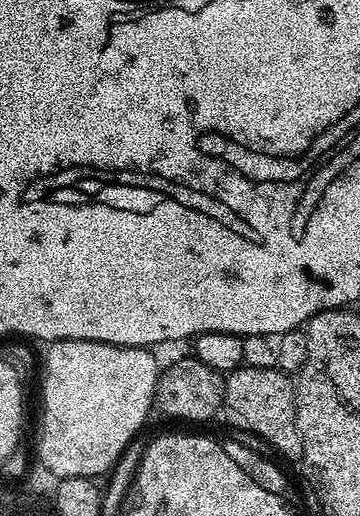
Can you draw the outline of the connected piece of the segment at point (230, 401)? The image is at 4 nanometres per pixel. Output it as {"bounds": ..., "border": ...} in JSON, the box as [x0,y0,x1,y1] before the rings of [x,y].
{"bounds":[224,366,303,459],"border":[[[238,366],[237,369],[226,375],[224,384],[224,402],[226,413],[231,413],[231,418],[239,426],[244,426],[248,435],[254,435],[260,443],[268,442],[279,454],[287,458],[302,459],[303,445],[297,428],[297,412],[295,411],[295,387],[290,373],[284,373],[279,368],[253,368],[252,366]]]}

